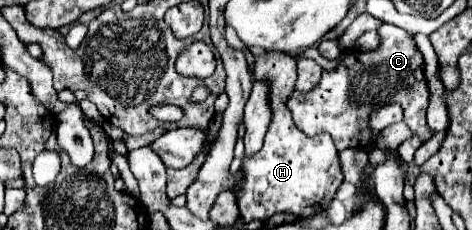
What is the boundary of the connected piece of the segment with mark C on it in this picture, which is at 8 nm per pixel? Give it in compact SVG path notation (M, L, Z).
M383 23L379 27L379 35L381 45L377 51L345 53L345 59L335 71L323 71L321 83L313 91L293 91L289 95L287 107L299 131L303 131L305 135L315 135L321 131L329 133L335 141L337 151L343 151L347 147L361 147L365 139L367 145L371 145L371 129L365 123L365 119L369 119L371 111L379 109L381 105L399 103L405 109L405 123L413 133L421 137L421 141L427 141L433 135L425 121L427 85L421 73L423 59L419 55L415 41L409 39L407 31L389 23Z

